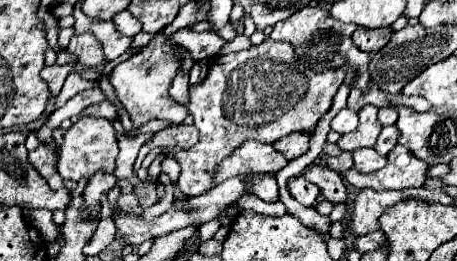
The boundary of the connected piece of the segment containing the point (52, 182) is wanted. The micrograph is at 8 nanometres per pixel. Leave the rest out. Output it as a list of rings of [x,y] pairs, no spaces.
[[[41,143],[39,147],[29,153],[29,161],[35,165],[35,169],[41,173],[41,177],[47,179],[51,189],[59,189],[65,185],[65,181],[61,179],[59,171],[57,171],[57,155],[59,150],[54,143],[45,145]]]

